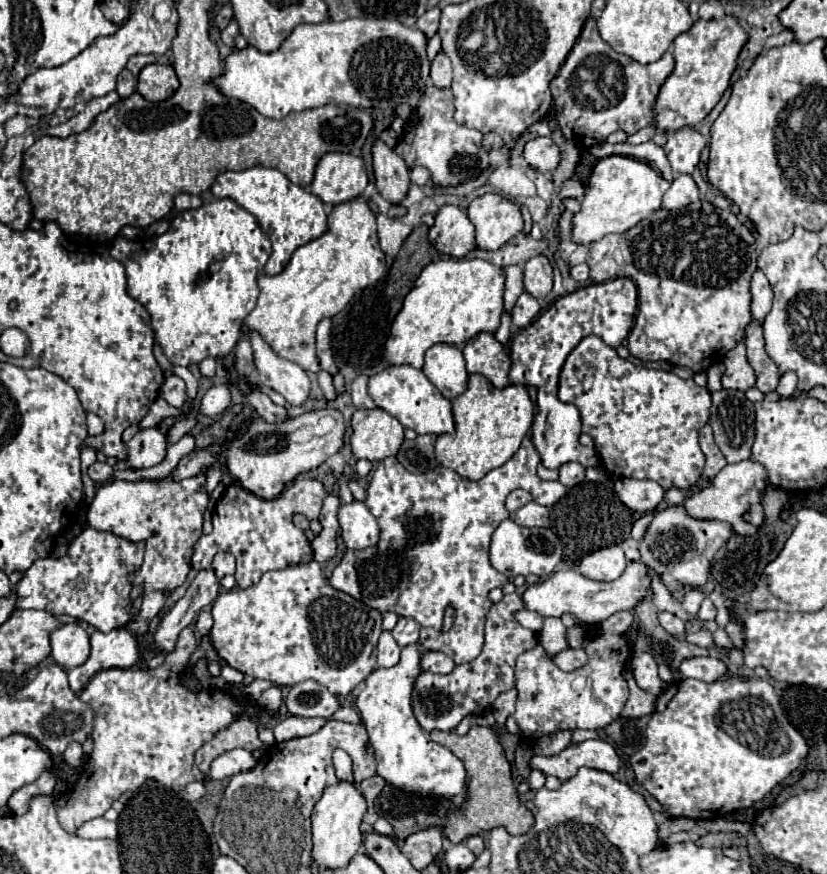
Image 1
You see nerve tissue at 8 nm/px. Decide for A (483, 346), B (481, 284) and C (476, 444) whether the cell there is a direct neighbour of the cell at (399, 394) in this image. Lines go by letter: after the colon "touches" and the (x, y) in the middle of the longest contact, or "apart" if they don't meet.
A: apart
B: touches (405, 364)
C: touches (453, 422)

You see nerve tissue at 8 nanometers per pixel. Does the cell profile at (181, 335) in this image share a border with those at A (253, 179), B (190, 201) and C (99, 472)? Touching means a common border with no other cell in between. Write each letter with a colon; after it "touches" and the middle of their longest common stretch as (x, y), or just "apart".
A: touches (256, 221)
B: touches (193, 208)
C: apart

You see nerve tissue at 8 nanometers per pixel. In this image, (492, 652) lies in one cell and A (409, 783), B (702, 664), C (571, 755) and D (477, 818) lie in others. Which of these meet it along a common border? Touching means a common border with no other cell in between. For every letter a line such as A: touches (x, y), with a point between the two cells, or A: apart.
A: touches (412, 705)
B: apart
C: apart
D: touches (440, 730)

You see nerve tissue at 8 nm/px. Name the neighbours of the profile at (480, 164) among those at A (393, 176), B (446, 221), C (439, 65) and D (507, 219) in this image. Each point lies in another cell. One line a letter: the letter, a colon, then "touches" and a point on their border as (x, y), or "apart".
A: touches (401, 158)
B: apart
C: touches (437, 87)
D: apart

